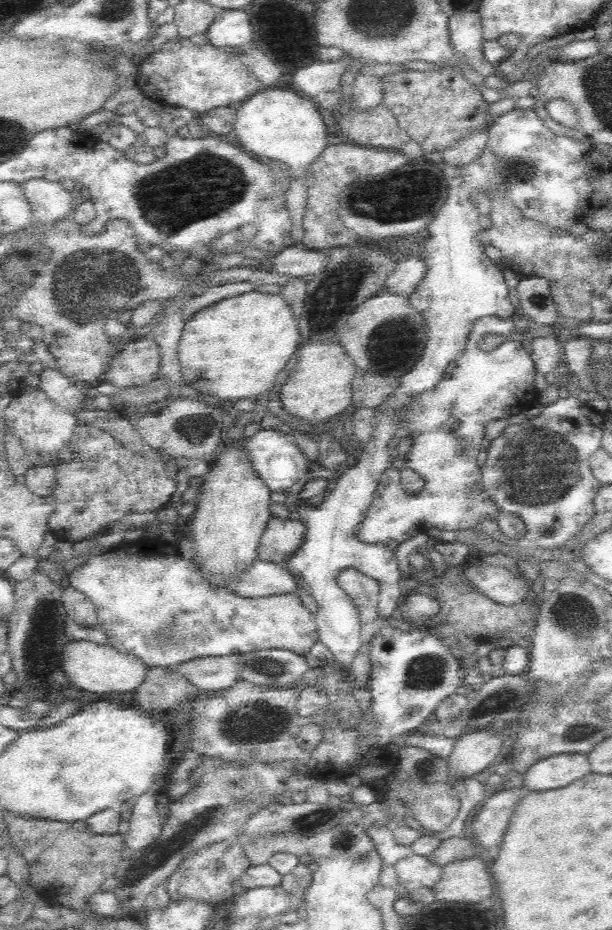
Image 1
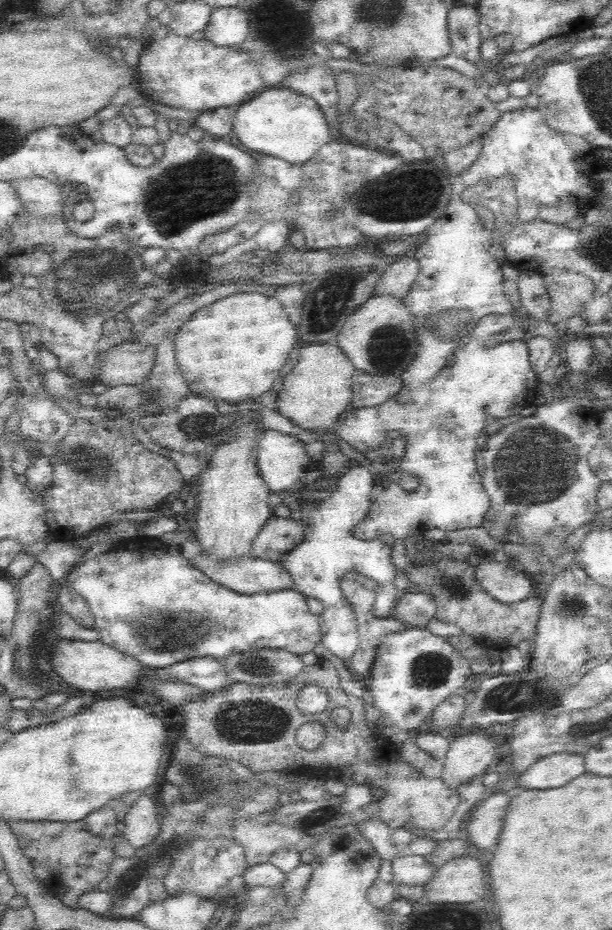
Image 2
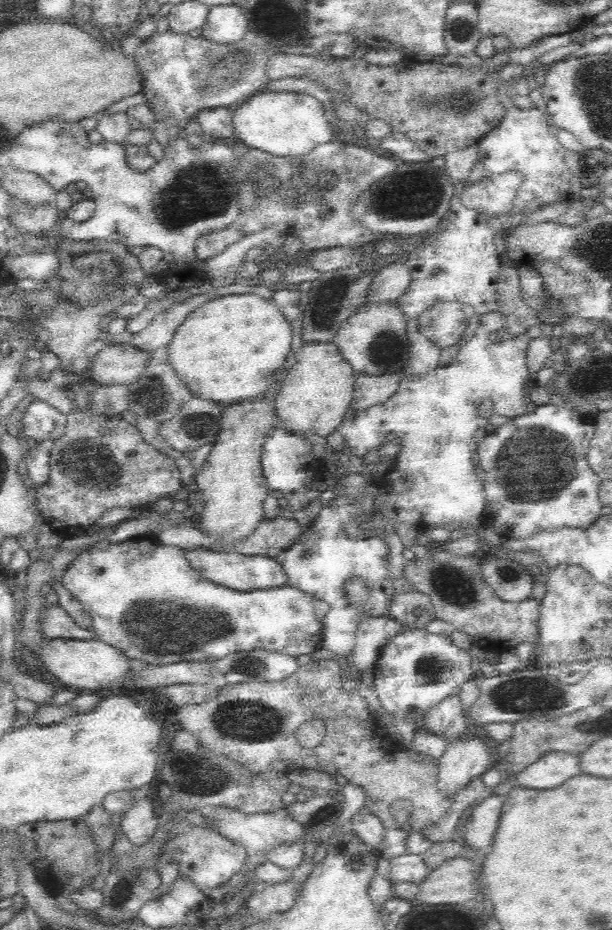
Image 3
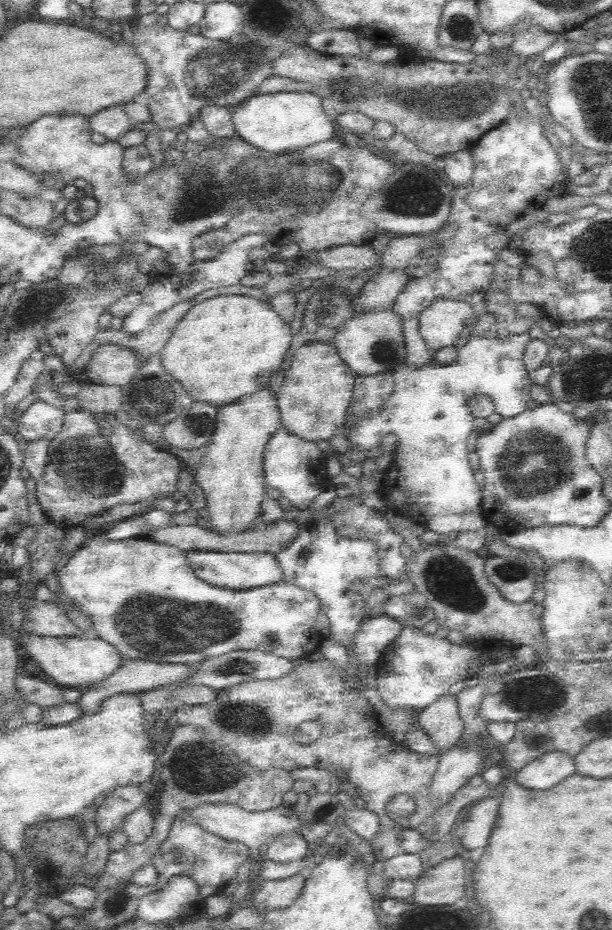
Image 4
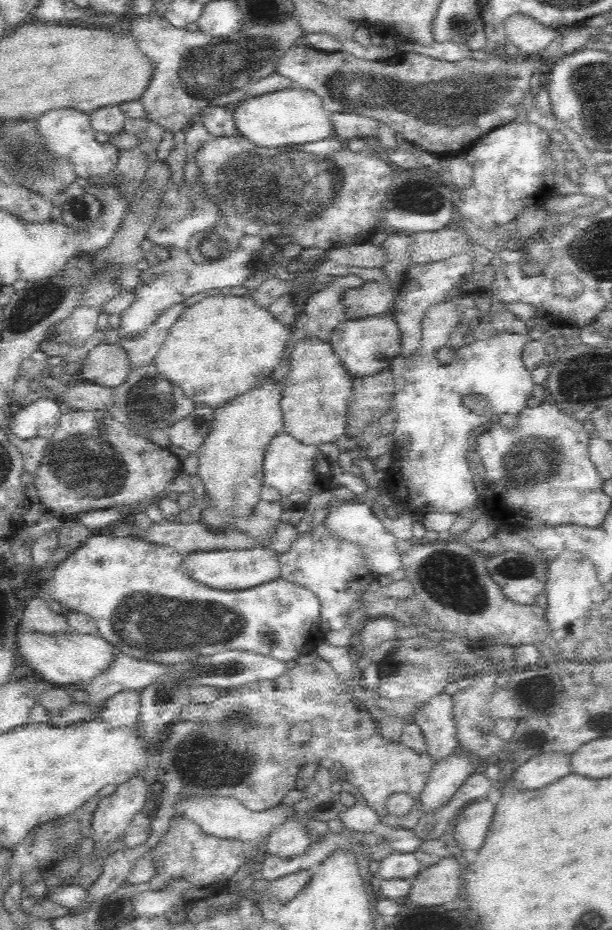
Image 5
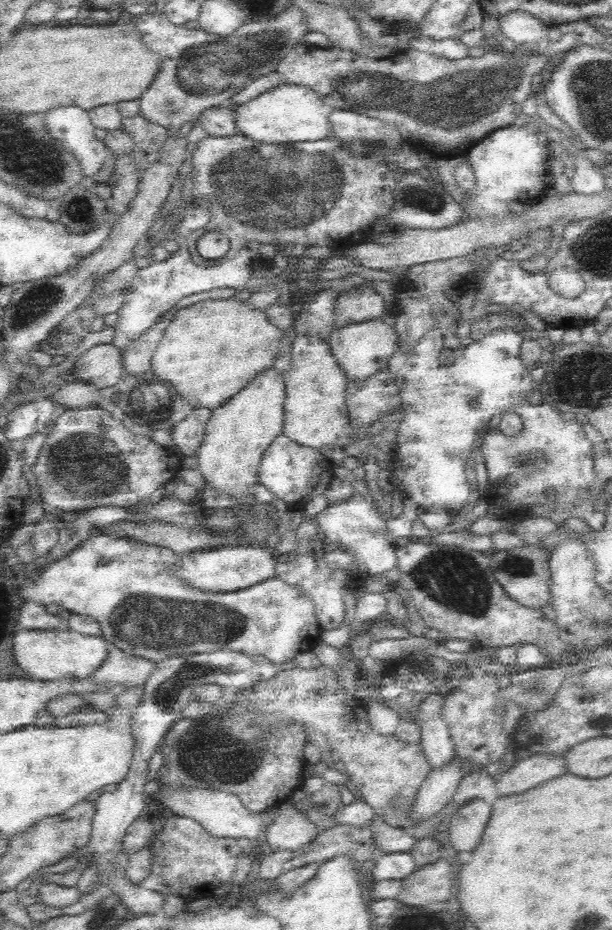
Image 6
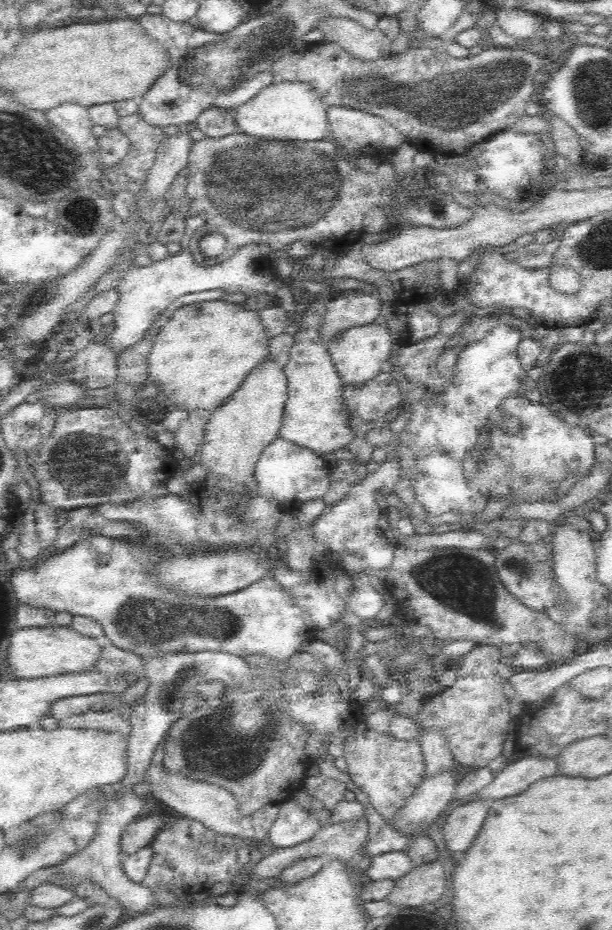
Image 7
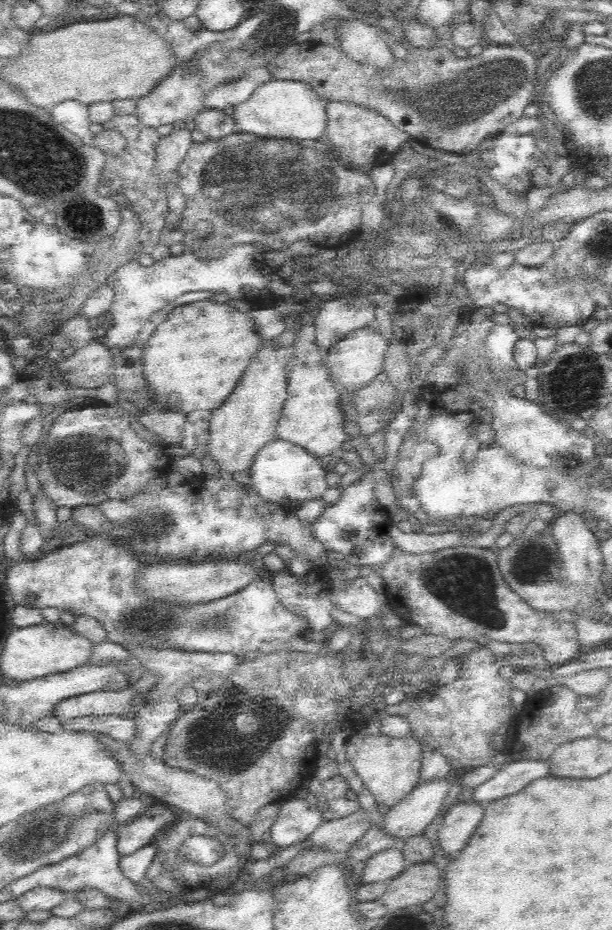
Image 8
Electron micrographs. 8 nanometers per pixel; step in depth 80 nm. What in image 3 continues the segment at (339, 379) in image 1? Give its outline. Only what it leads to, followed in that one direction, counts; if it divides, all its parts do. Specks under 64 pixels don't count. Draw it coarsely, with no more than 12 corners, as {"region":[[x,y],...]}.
{"region":[[333,342],[306,343],[276,396],[287,430],[338,430],[357,373]]}

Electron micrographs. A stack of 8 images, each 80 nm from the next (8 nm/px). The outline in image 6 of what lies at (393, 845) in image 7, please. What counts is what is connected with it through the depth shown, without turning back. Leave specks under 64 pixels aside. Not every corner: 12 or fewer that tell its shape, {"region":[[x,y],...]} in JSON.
{"region":[[375,814],[370,824],[375,848],[409,852],[417,842]]}

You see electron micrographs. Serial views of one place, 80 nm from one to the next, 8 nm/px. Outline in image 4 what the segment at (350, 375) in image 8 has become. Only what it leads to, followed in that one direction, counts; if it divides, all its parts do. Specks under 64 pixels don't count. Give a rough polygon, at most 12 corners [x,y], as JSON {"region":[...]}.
{"region":[[390,310],[356,313],[333,345],[357,376],[406,359],[403,323]]}

